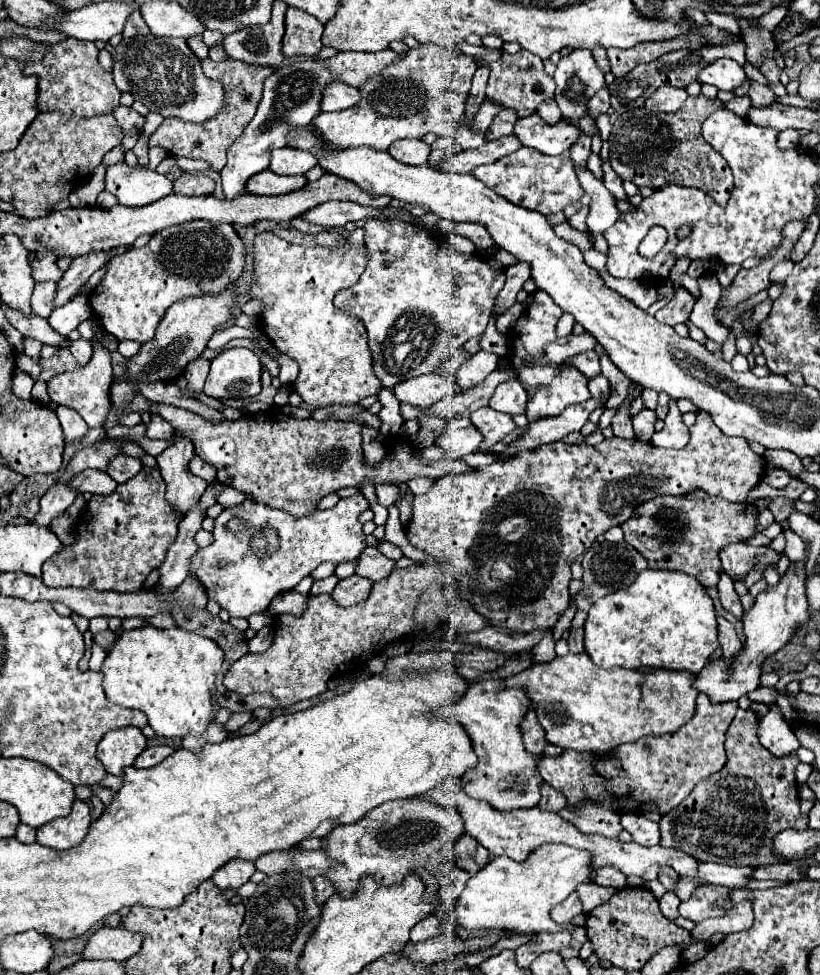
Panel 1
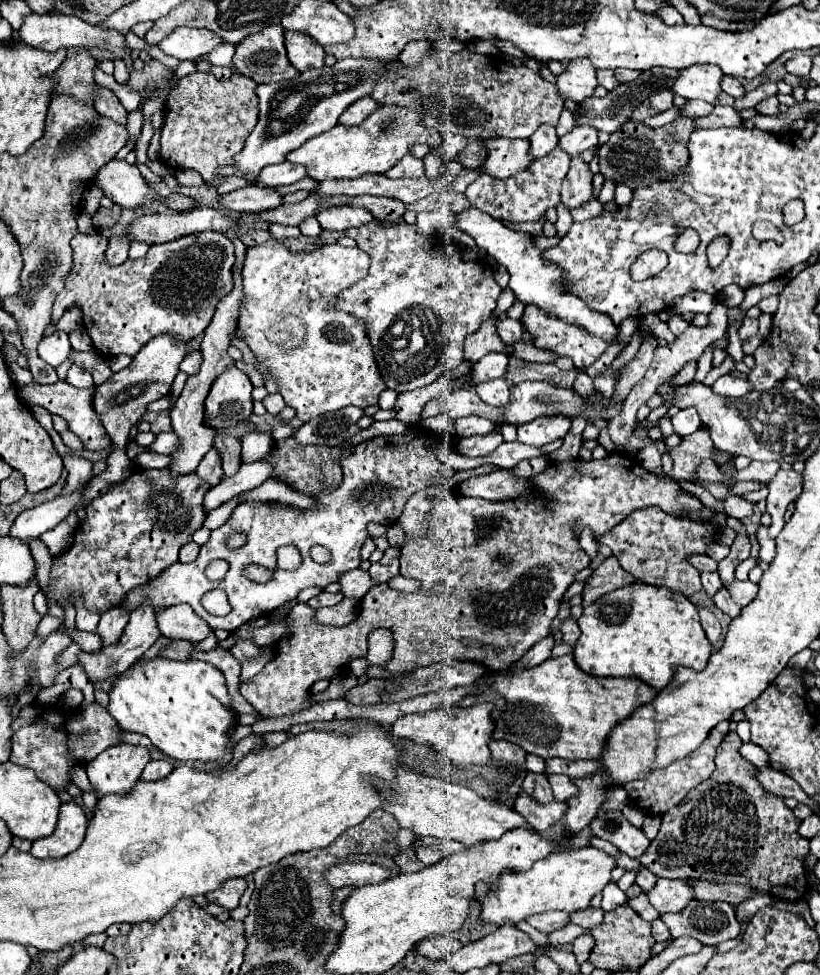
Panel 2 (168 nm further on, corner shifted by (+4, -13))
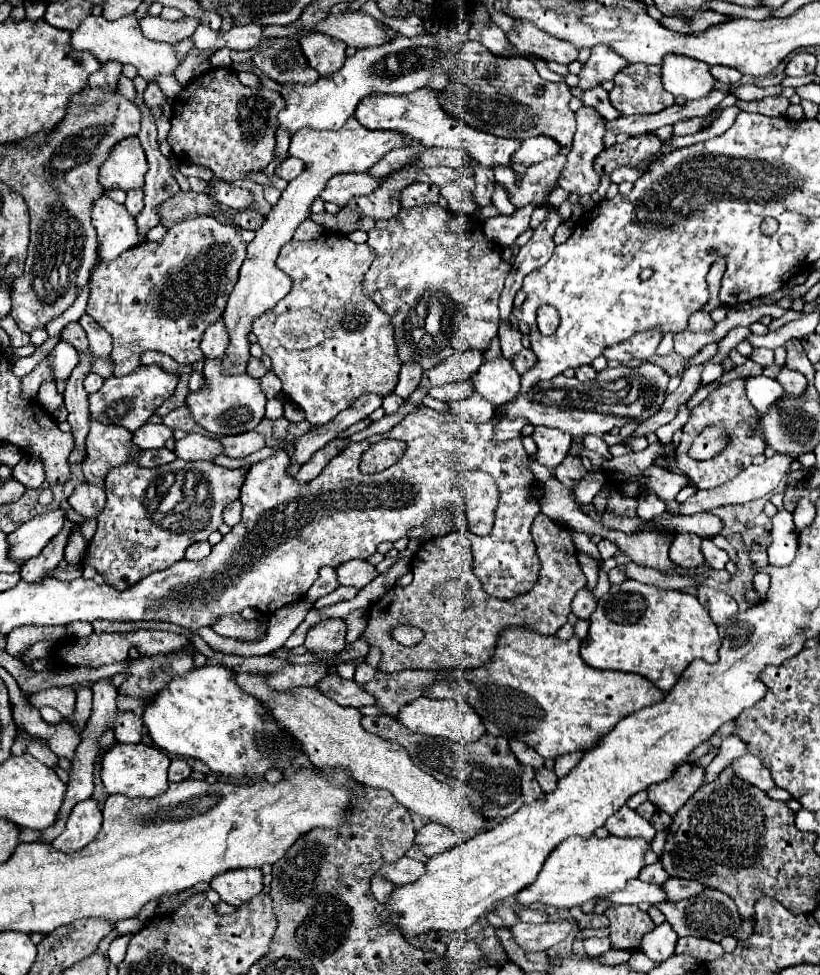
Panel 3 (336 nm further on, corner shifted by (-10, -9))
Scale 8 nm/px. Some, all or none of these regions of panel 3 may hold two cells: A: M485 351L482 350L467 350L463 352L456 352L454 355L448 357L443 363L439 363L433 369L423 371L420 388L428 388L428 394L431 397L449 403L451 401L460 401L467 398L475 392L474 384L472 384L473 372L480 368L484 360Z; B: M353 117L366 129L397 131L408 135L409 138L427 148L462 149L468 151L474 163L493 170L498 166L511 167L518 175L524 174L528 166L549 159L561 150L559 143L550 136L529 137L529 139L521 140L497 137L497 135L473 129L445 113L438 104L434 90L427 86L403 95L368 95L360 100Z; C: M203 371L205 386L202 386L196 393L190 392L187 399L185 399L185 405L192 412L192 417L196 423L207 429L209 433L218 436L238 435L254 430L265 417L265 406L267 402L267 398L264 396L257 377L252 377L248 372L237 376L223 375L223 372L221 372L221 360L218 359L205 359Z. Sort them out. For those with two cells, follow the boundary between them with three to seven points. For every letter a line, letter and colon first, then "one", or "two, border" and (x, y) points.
A: two, border (470, 379), (455, 380), (428, 389)
B: two, border (522, 140), (511, 156), (512, 167)
C: one

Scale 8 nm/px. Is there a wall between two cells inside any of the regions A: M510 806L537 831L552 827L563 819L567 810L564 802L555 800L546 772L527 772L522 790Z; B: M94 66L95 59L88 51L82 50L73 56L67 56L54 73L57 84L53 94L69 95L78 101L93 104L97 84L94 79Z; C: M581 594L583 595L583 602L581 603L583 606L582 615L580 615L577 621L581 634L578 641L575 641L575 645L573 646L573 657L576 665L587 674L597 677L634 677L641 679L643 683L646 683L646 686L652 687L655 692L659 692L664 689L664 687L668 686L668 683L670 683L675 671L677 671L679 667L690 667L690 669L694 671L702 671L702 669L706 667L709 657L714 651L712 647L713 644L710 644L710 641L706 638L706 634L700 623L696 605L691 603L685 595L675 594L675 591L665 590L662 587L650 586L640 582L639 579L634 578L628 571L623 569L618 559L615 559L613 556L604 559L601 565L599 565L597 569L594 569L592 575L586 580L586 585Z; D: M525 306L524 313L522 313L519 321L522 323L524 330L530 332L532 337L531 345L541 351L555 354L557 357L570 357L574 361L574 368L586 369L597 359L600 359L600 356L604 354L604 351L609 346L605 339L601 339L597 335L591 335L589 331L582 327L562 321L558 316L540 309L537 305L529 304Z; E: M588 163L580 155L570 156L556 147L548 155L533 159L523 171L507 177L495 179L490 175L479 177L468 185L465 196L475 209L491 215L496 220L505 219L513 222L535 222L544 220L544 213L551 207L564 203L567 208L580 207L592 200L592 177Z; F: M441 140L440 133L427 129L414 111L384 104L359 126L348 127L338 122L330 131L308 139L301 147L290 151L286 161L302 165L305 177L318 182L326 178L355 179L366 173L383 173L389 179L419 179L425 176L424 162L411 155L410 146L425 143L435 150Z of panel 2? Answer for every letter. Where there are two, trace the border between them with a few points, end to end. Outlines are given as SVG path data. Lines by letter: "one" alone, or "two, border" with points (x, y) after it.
A: two, border (522, 790), (543, 803), (554, 800)
B: one
C: two, border (638, 580), (605, 592), (583, 606)
D: one
E: two, border (571, 156), (569, 166), (558, 191), (561, 201)
F: two, border (409, 153), (404, 154), (384, 173)

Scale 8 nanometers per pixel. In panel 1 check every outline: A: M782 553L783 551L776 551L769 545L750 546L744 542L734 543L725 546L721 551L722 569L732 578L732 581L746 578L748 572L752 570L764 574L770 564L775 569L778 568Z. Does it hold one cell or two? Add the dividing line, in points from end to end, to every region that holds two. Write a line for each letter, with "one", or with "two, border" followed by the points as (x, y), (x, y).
A: one

